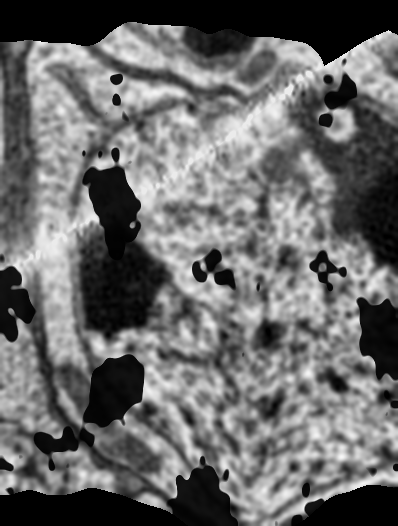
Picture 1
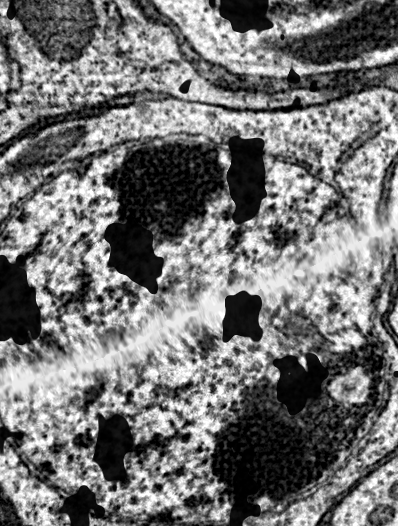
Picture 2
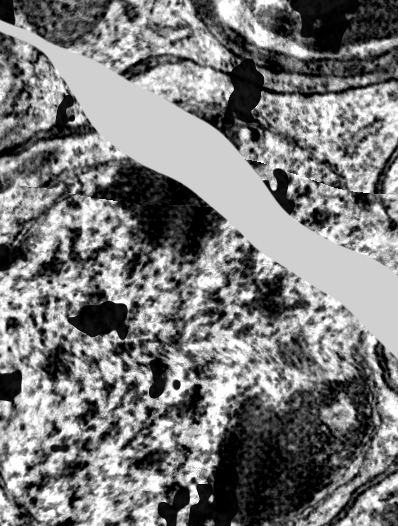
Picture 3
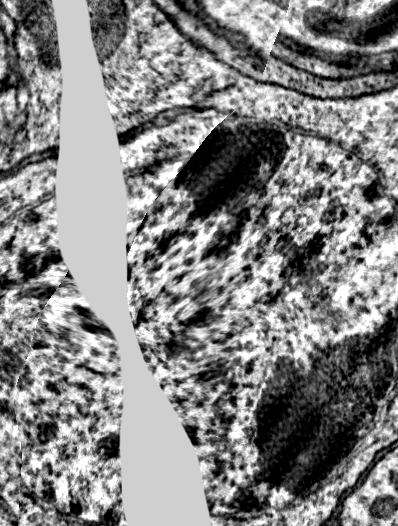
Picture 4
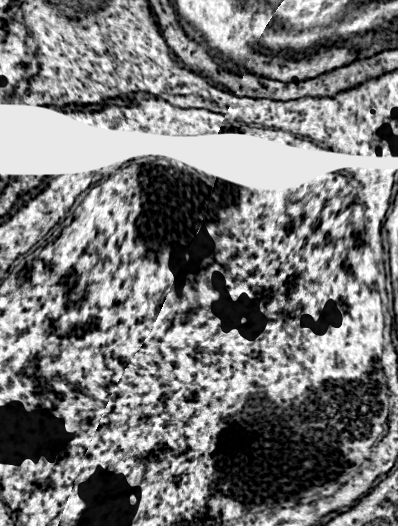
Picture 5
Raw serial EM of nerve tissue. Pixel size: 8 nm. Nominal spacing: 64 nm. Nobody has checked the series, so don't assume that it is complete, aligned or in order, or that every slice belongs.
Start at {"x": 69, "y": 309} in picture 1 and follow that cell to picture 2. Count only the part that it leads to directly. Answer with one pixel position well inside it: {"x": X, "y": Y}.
{"x": 119, "y": 315}

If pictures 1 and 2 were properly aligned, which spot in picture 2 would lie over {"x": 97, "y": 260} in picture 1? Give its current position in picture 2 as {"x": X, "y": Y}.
{"x": 187, "y": 163}

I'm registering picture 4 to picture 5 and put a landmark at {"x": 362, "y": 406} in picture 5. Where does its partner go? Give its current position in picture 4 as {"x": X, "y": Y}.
{"x": 371, "y": 372}

